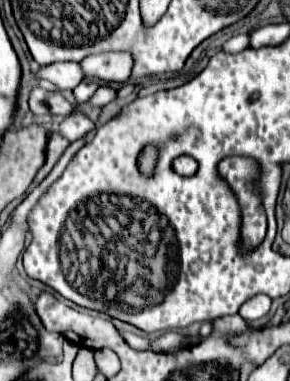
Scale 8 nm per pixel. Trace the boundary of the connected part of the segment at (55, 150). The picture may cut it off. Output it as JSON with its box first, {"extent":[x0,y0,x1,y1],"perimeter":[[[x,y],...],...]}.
{"extent":[31,131,69,187],"perimeter":[[[51,131],[51,135],[49,135],[49,143],[47,143],[47,159],[45,159],[45,165],[43,165],[43,167],[39,169],[39,173],[35,175],[31,187],[37,187],[37,185],[49,175],[49,171],[53,169],[53,165],[57,163],[59,155],[65,151],[67,145],[69,145],[69,141],[67,141],[59,131]]]}

